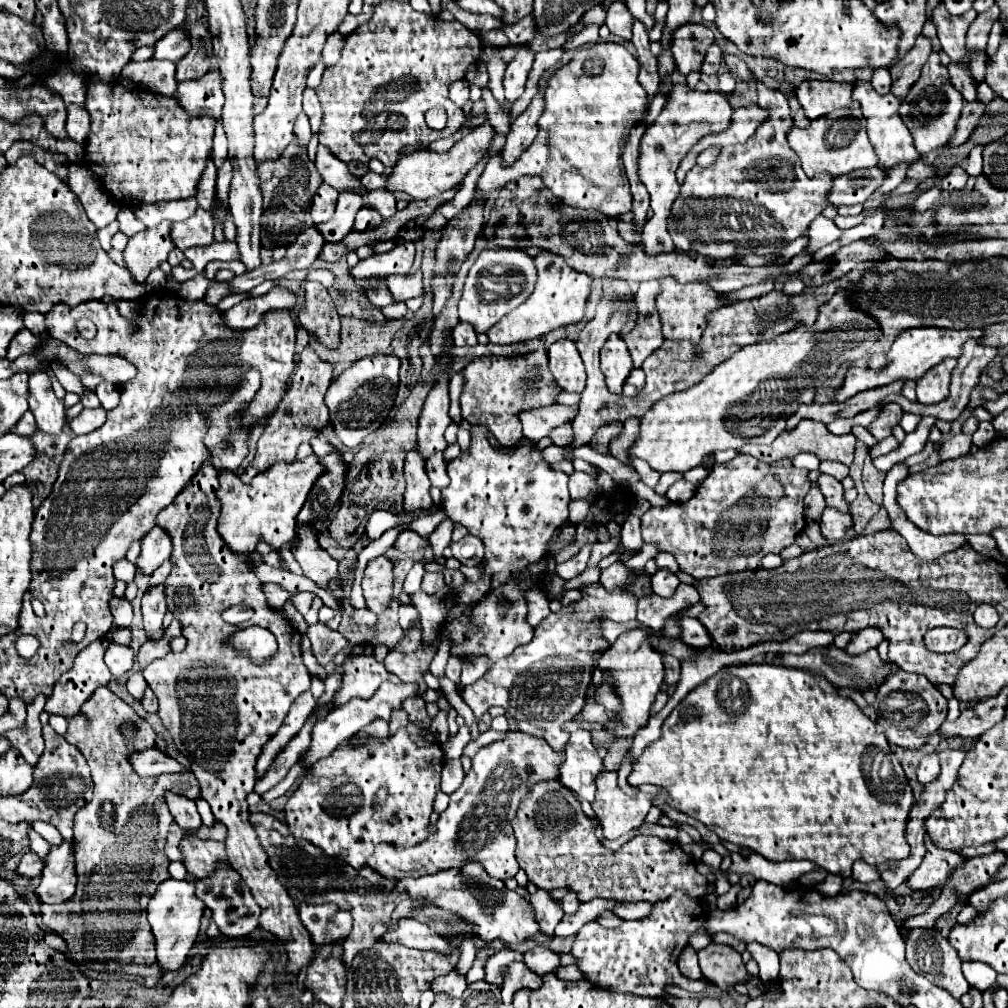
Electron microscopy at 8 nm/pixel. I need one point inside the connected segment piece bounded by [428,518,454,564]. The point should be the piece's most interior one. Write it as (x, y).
(440, 538)

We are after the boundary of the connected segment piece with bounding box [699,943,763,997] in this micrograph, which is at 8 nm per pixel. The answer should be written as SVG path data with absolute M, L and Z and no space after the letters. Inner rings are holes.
M707 945L699 951L699 965L703 977L713 981L723 991L743 983L749 989L749 997L759 997L763 993L763 981L747 973L741 955L729 945Z

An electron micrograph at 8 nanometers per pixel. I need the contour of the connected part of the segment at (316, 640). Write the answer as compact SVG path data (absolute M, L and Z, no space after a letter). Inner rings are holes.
M323 623L309 625L307 637L313 645L313 655L319 665L327 665L335 657L335 653L341 651L341 647L353 647L339 631L331 631Z

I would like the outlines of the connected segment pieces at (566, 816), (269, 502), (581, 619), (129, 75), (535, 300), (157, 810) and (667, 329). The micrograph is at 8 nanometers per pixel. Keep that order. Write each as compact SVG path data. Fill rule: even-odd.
M559 779L553 781L541 781L531 789L531 795L523 799L523 805L519 805L515 819L511 819L511 827L517 837L517 861L521 869L527 871L529 881L533 881L537 887L571 887L581 901L591 901L595 897L601 899L617 899L617 901L663 901L671 897L675 891L683 891L685 895L693 899L701 899L707 893L707 879L697 873L695 861L679 849L677 843L667 843L655 835L637 835L631 841L623 843L617 851L611 851L601 845L601 841L595 835L593 819L589 819L581 803L577 801L575 793L565 787Z
M315 455L307 457L305 461L291 461L291 463L275 463L275 467L263 471L263 475L255 475L255 479L245 485L233 471L219 471L219 491L217 499L221 503L221 512L218 519L217 530L225 545L235 553L235 555L249 555L255 551L257 543L263 541L269 543L273 549L279 549L281 545L287 545L295 537L297 515L307 500L307 493L311 491L315 479L323 473L323 465L317 461Z
M599 583L583 587L581 591L581 601L563 607L559 613L551 613L535 627L531 643L517 647L507 659L493 663L491 669L473 685L457 685L461 699L473 709L477 723L491 707L503 707L515 719L525 719L539 727L547 743L567 743L569 733L563 729L563 723L571 721L585 705L585 695L591 681L589 655L607 647L605 641L601 641L601 645L597 641L601 621L613 619L625 623L637 617L637 599L631 593L607 593Z
M149 59L143 63L127 63L119 75L119 83L127 89L133 87L149 87L155 93L163 93L167 97L177 95L177 79L175 79L175 63L173 61L157 61Z
M549 251L539 253L535 263L537 263L537 273L539 273L535 291L517 309L507 313L501 321L497 321L487 331L491 343L509 345L509 343L519 343L519 341L529 341L529 339L545 335L553 329L579 323L583 319L585 307L587 307L587 301L591 295L593 277L571 269L563 257L553 255Z
M99 687L83 703L79 715L67 717L69 727L67 727L67 733L65 733L65 739L69 743L73 743L83 753L83 757L87 759L87 763L91 767L91 777L93 777L93 783L95 783L91 803L81 807L75 815L75 841L73 841L73 847L75 847L77 863L83 867L81 873L79 873L79 887L81 889L83 887L95 887L93 883L99 883L99 887L105 889L105 893L101 891L103 897L107 896L105 899L111 899L112 896L116 895L116 892L118 892L118 895L127 895L130 887L127 887L125 891L121 891L121 888L113 889L113 891L111 890L113 883L103 883L103 881L115 881L115 885L119 885L119 883L123 885L127 881L141 879L141 885L147 885L147 891L143 895L151 895L151 889L155 889L155 885L169 879L169 873L167 873L169 859L165 855L165 837L167 837L169 825L173 823L173 817L167 811L167 803L163 799L163 793L165 793L165 789L171 789L171 791L187 795L189 799L199 797L199 783L197 783L193 773L185 773L185 775L167 775L165 773L161 777L139 777L135 773L135 769L129 761L129 755L139 751L139 749L143 751L143 749L154 748L156 733L151 729L149 723L143 723L143 735L139 735L139 739L135 739L135 743L127 743L127 739L123 739L123 735L119 735L119 723L123 723L123 719L137 719L137 715L109 687ZM103 801L111 801L113 807L115 807L111 829L103 829L103 825L101 825L101 805L103 805Z
M661 277L659 279L661 291L657 295L657 311L663 325L663 337L669 341L689 341L693 345L699 343L705 327L707 327L707 313L733 305L733 299L725 299L727 293L717 293L707 281L693 281L693 283L679 283L675 277Z

